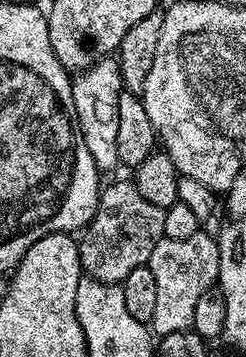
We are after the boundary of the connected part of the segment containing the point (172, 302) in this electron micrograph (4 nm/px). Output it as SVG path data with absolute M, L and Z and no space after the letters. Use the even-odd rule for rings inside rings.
M207 231L190 235L190 239L170 239L164 236L150 251L147 267L154 271L158 296L154 302L154 319L150 322L153 334L165 337L171 333L191 330L194 306L207 289L217 284L220 276L220 247L215 236Z

